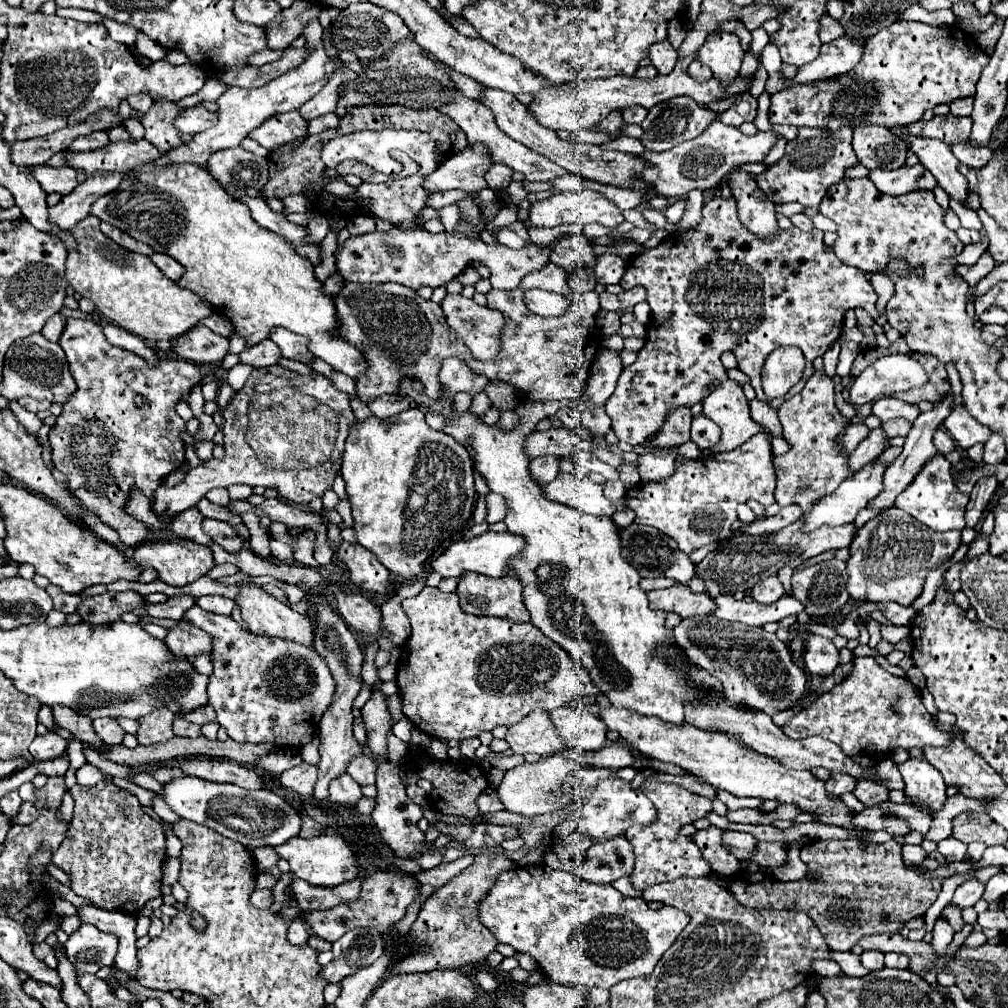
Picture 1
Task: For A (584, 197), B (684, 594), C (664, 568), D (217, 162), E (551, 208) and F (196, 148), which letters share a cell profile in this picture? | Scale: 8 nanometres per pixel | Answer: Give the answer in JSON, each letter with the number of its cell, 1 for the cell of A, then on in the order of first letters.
{"A":1,"B":2,"C":3,"D":4,"E":1,"F":5}

